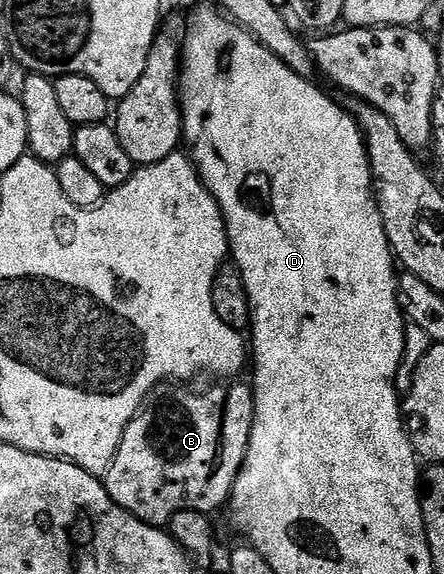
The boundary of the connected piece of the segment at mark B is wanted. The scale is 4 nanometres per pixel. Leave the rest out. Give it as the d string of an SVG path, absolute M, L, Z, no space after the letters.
M164 382L151 393L149 399L140 408L139 413L129 422L125 434L121 438L121 446L113 458L113 462L107 467L105 473L105 483L107 493L121 506L126 512L131 512L138 520L143 520L146 524L156 526L170 525L171 519L179 512L201 512L204 514L215 514L219 507L226 505L231 498L239 471L243 468L245 454L249 450L251 441L251 431L255 422L255 394L250 383L235 384L239 382L227 382L224 388L211 388L208 392L194 392L191 386L184 386L179 382Z

